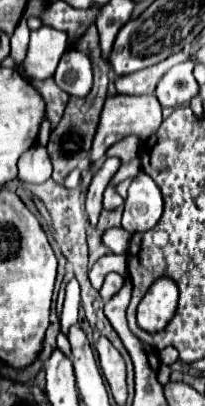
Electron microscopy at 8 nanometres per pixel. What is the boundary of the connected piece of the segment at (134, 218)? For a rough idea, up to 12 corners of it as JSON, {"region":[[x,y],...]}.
{"region":[[141,171],[129,187],[121,225],[147,231],[163,213],[161,191]]}

